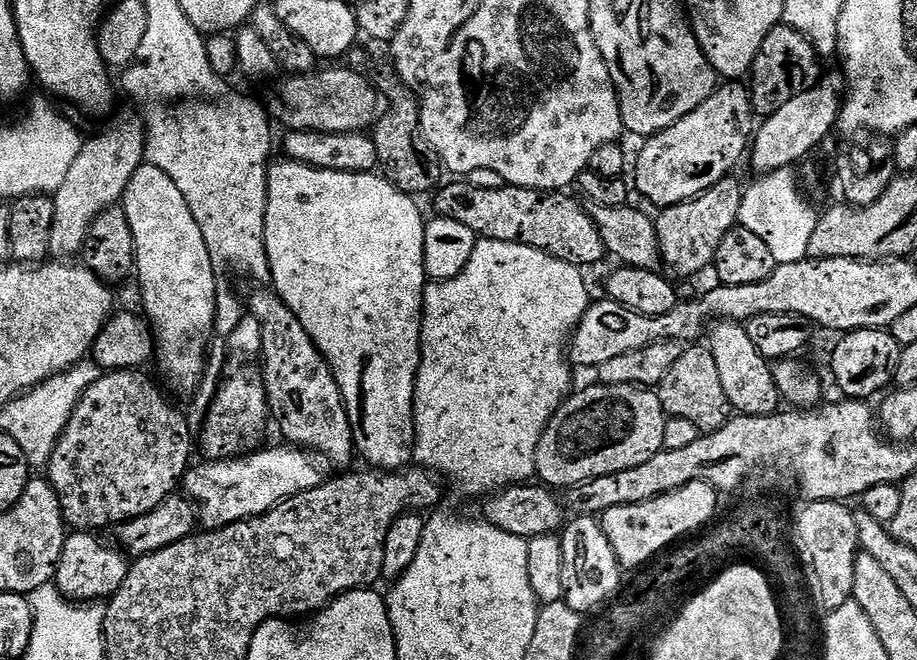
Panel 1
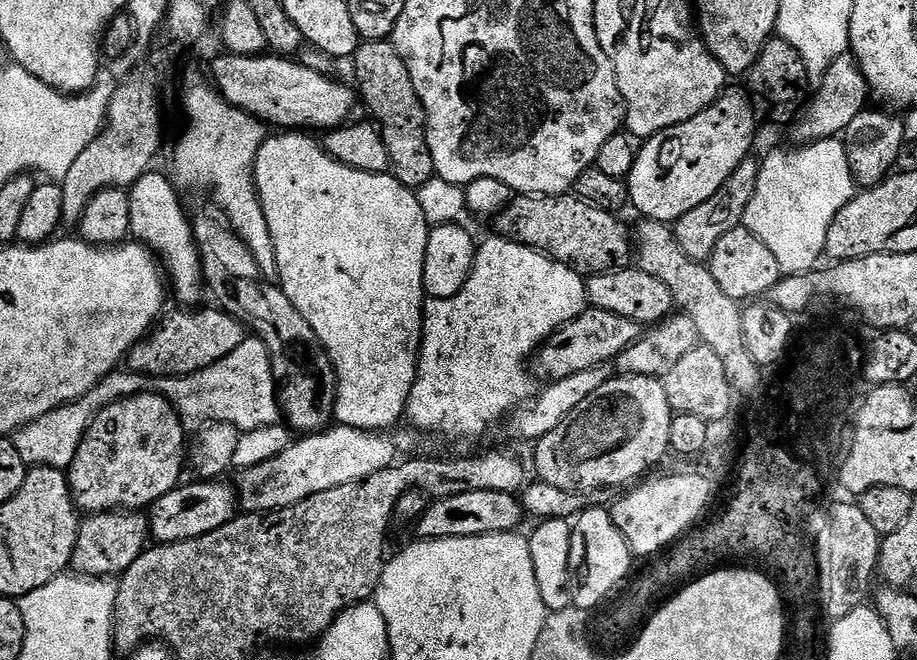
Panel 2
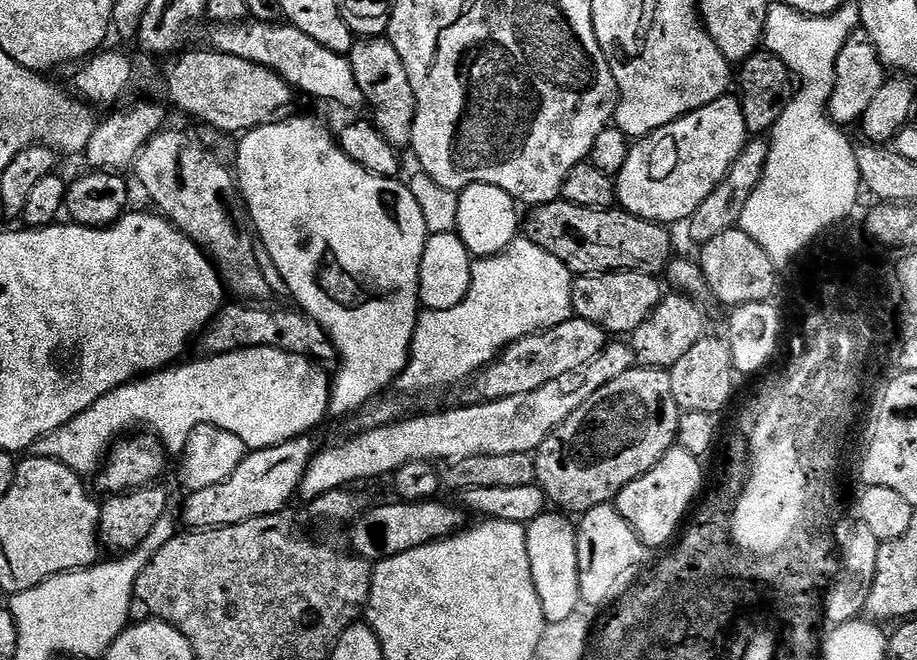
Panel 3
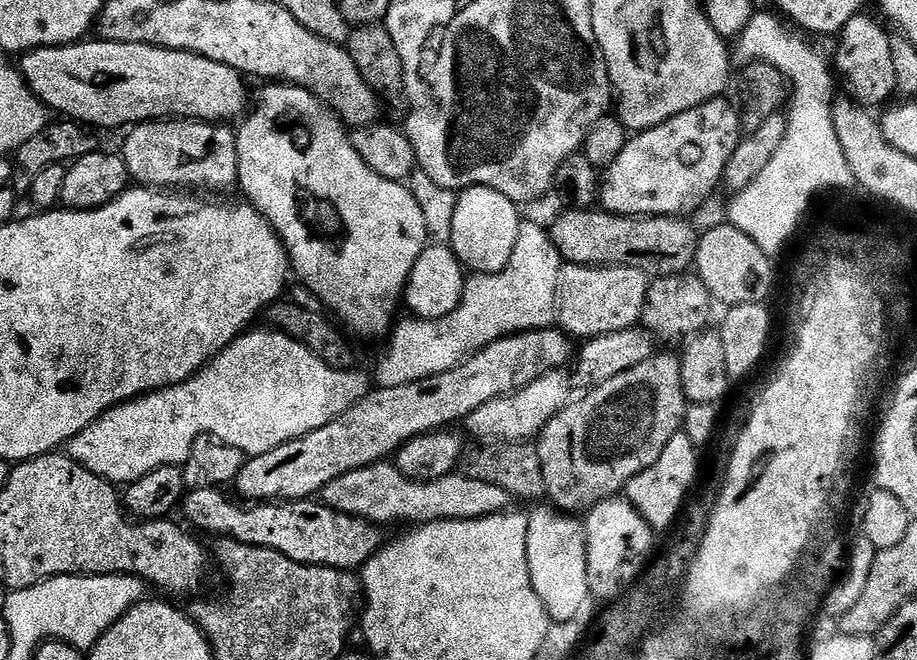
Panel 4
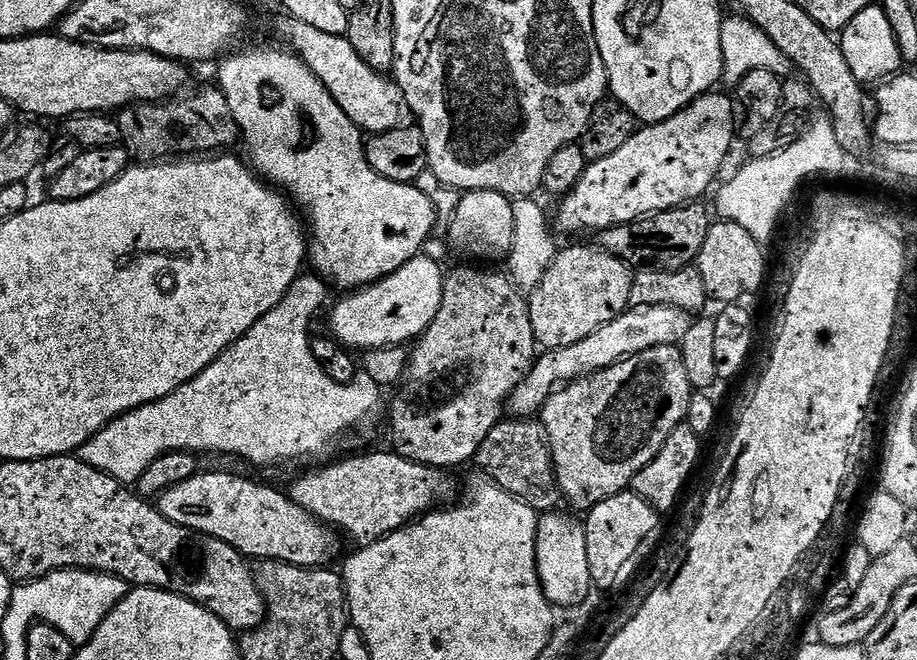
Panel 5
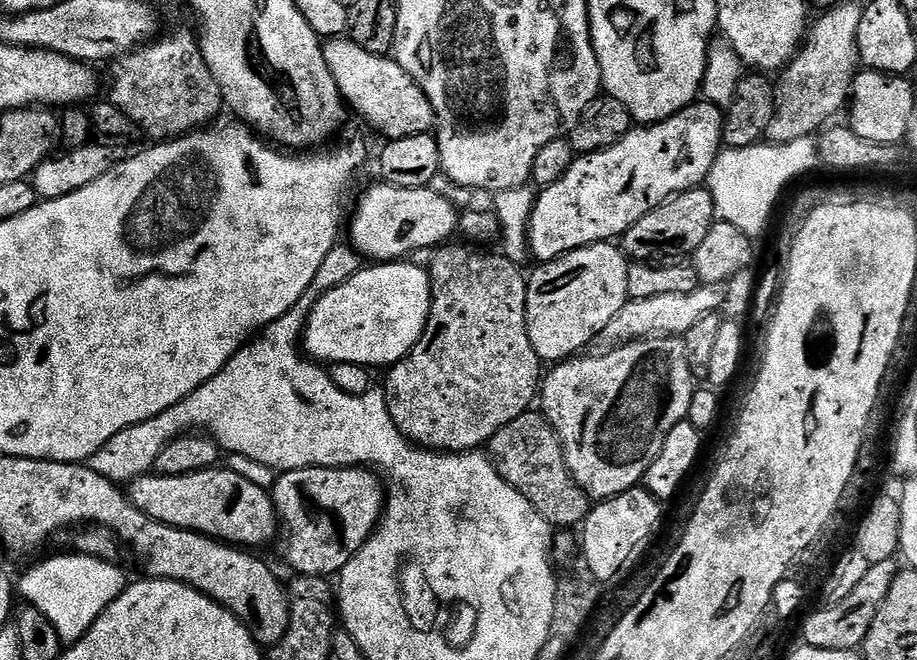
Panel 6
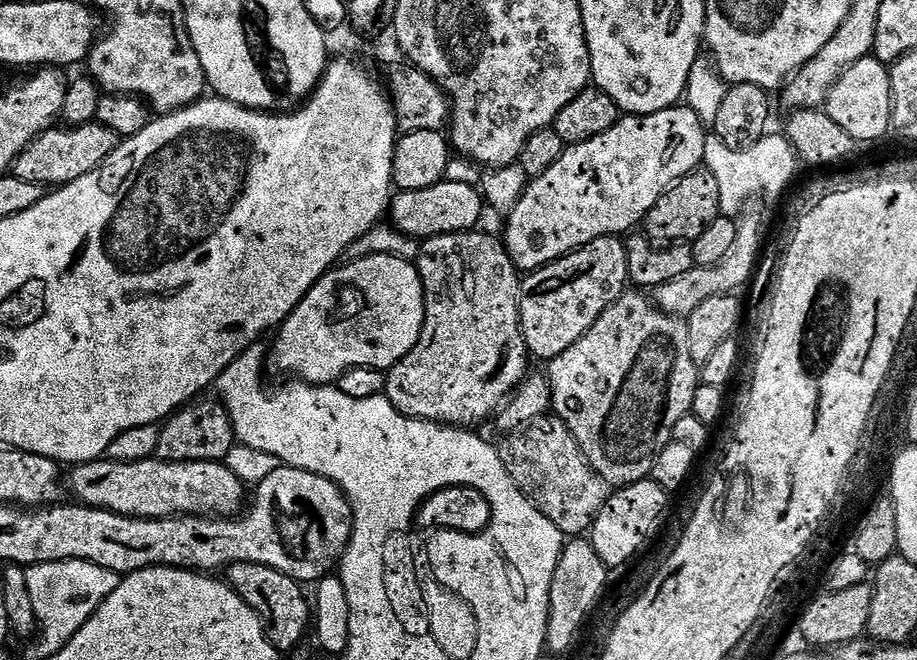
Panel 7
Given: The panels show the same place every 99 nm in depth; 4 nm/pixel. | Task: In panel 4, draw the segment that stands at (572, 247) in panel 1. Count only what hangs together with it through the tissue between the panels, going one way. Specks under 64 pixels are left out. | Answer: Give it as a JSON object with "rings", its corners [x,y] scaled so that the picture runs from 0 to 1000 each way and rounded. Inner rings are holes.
{"rings":[[[625,315],[612,323],[612,327],[600,339],[600,356],[604,373],[611,382],[612,395],[638,403],[690,406],[700,409],[709,421],[748,412],[758,402],[761,352],[749,339],[749,332],[740,327],[675,327],[673,321],[646,315]]]}

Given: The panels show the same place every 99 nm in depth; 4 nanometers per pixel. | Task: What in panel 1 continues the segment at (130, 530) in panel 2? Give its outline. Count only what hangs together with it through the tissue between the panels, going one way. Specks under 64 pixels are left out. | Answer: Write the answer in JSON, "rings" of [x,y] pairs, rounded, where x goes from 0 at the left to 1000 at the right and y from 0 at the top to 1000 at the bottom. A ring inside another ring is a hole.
{"rings":[[[80,805],[70,820],[70,832],[61,853],[59,883],[71,906],[84,915],[99,917],[101,912],[117,912],[137,882],[142,848],[130,829],[121,830],[109,820],[108,811],[98,806]]]}

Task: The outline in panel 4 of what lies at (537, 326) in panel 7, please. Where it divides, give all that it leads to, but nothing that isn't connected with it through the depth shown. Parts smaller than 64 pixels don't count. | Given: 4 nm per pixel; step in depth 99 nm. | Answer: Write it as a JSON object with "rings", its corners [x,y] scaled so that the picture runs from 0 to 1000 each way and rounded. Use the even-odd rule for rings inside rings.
{"rings":[[[616,398],[606,441],[605,489],[621,511],[660,509],[699,489],[709,420],[700,409]]]}

